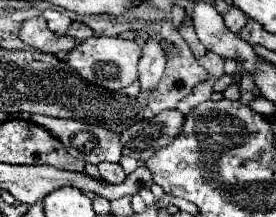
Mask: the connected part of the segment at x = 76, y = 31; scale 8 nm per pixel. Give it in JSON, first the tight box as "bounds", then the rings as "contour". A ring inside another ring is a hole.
{"bounds":[66,22,94,42],"contour":[[[72,22],[66,34],[68,34],[68,36],[72,36],[74,40],[78,40],[78,42],[82,42],[82,40],[86,40],[86,38],[90,38],[90,36],[92,36],[94,32],[92,32],[92,30],[88,28],[88,26],[84,26],[84,24],[80,24],[80,22]]]}

